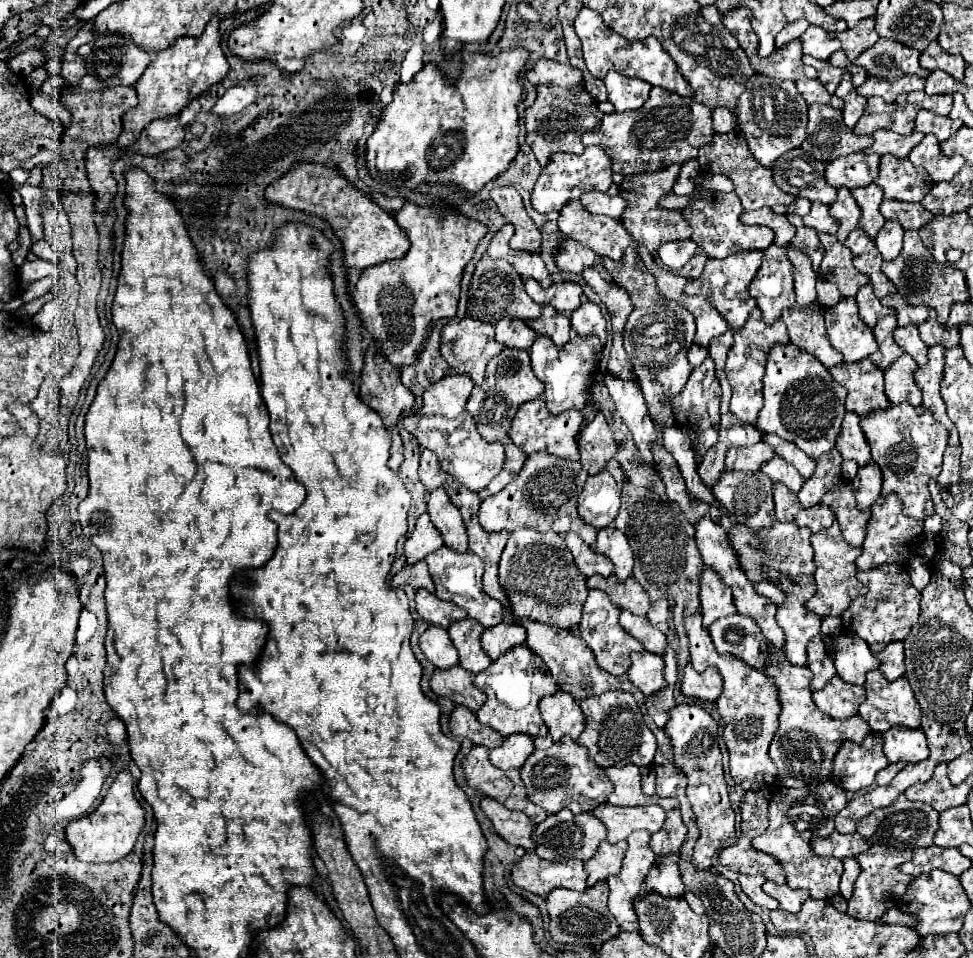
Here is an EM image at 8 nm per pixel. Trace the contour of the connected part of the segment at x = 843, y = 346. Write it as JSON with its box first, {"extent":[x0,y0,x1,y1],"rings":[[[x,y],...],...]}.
{"extent":[825,298,877,362],"rings":[[[841,298],[825,312],[825,326],[831,346],[839,350],[845,362],[857,362],[877,350],[871,328],[857,314],[855,298]]]}

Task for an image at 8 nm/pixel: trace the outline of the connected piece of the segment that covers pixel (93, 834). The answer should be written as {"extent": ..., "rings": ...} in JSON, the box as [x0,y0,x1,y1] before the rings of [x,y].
{"extent":[67,770,145,862],"rings":[[[121,770],[97,810],[81,820],[69,822],[67,840],[73,854],[81,862],[113,862],[121,860],[133,850],[143,826],[145,812],[133,796],[133,776],[129,770]]]}

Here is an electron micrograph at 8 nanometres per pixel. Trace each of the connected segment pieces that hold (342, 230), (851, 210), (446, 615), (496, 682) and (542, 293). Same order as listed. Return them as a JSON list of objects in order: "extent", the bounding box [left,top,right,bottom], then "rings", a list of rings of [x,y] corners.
[{"extent":[265,164,409,270],"rings":[[[297,164],[289,174],[269,184],[265,200],[283,208],[305,212],[325,220],[343,246],[343,266],[347,270],[365,270],[381,262],[397,260],[407,254],[409,238],[397,228],[395,218],[379,208],[367,194],[355,190],[337,168],[321,164]]]},{"extent":[829,188,859,240],"rings":[[[837,188],[837,200],[829,206],[829,214],[839,222],[839,230],[837,230],[837,240],[845,240],[845,236],[857,228],[859,224],[859,204],[853,200],[851,192],[847,188]]]},{"extent":[415,588,467,628],"rings":[[[423,588],[417,590],[415,602],[417,602],[419,616],[425,618],[429,624],[435,624],[441,628],[449,628],[449,624],[467,618],[467,612],[463,608],[457,608],[455,604],[449,604],[447,600],[441,600]]]},{"extent":[475,644,557,738],"rings":[[[521,644],[503,656],[499,656],[487,670],[479,672],[475,676],[475,686],[487,694],[485,704],[477,710],[477,720],[485,726],[495,728],[499,734],[529,734],[533,738],[547,736],[547,726],[543,724],[543,718],[539,714],[539,700],[543,696],[555,694],[557,684],[553,676],[549,676],[549,668],[545,668],[545,662],[527,646]]]},{"extent":[525,278,583,316],"rings":[[[533,278],[525,282],[525,292],[537,302],[537,304],[549,304],[557,308],[559,312],[565,312],[567,316],[579,308],[583,290],[577,282],[559,282],[551,284],[549,288],[541,288]]]}]

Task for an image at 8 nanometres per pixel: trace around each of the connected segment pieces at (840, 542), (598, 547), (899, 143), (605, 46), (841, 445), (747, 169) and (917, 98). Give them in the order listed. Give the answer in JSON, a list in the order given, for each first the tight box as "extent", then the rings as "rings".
[{"extent":[805,522,867,618],"rings":[[[833,522],[829,528],[825,528],[821,532],[815,532],[811,536],[811,546],[813,546],[813,562],[815,562],[813,578],[817,582],[817,592],[805,606],[809,608],[809,612],[813,612],[821,618],[839,616],[841,612],[845,612],[845,608],[849,608],[853,598],[865,596],[865,592],[867,592],[867,588],[855,578],[855,572],[857,572],[855,558],[861,554],[861,548],[853,548],[845,542],[837,522]]]},{"extent":[591,526,633,580],"rings":[[[613,526],[601,528],[597,534],[597,540],[591,546],[593,552],[605,554],[615,564],[615,576],[619,580],[627,580],[633,570],[633,550],[629,548],[629,540],[625,540],[625,534]]]},{"extent":[865,130,923,158],"rings":[[[881,130],[881,132],[875,132],[873,138],[875,138],[875,142],[865,152],[873,152],[879,156],[893,154],[897,158],[907,158],[909,152],[913,150],[913,146],[923,140],[923,134],[913,132],[909,136],[901,136],[901,134],[889,132],[889,130]]]},{"extent":[573,8,693,96],"rings":[[[581,8],[573,26],[575,26],[577,36],[583,42],[583,58],[585,58],[587,70],[595,78],[603,78],[609,70],[615,70],[623,76],[645,80],[651,86],[661,86],[661,88],[675,92],[675,94],[681,94],[681,96],[693,96],[691,86],[679,74],[677,66],[673,64],[673,58],[665,52],[665,48],[661,48],[661,44],[655,38],[647,38],[641,42],[637,42],[637,40],[629,42],[629,40],[621,38],[619,34],[615,34],[609,26],[605,26],[601,16],[589,8]]]},{"extent":[837,412,871,466],"rings":[[[847,412],[841,424],[841,432],[837,436],[837,450],[845,460],[855,460],[859,466],[871,462],[869,444],[859,428],[859,416],[855,412]]]},{"extent":[697,128,795,210],"rings":[[[735,128],[729,134],[715,134],[713,140],[705,146],[699,148],[699,156],[697,162],[701,164],[701,172],[709,172],[709,174],[727,174],[733,184],[735,184],[735,192],[741,198],[741,204],[745,210],[759,210],[763,206],[773,208],[775,204],[783,204],[789,206],[793,204],[795,196],[785,194],[783,190],[779,190],[773,182],[773,176],[769,172],[769,168],[757,164],[757,160],[753,158],[753,154],[749,152],[747,144],[745,144],[745,134]]]},{"extent":[897,92,953,116],"rings":[[[901,92],[897,96],[897,104],[909,104],[909,102],[919,104],[919,108],[925,108],[925,110],[931,110],[931,112],[937,112],[937,114],[947,116],[949,114],[949,108],[953,104],[953,98],[949,94],[929,96],[925,92]]]}]

